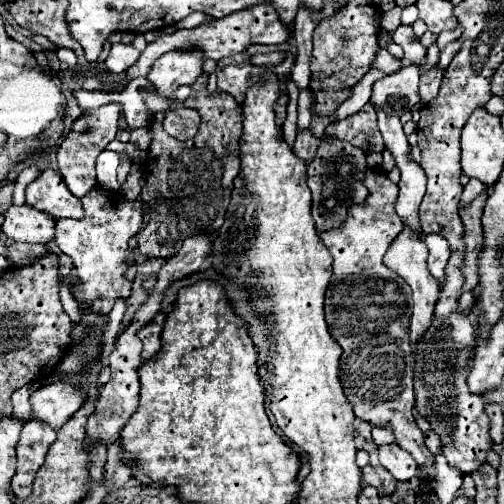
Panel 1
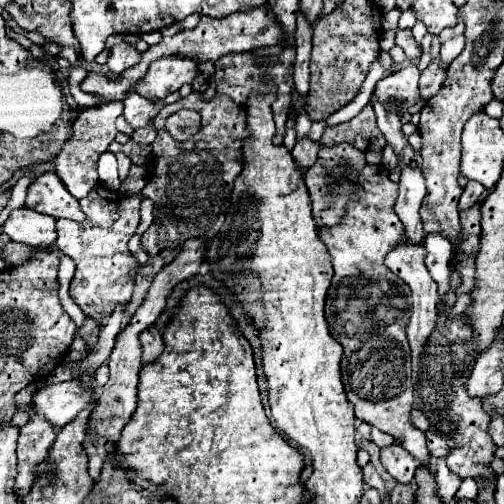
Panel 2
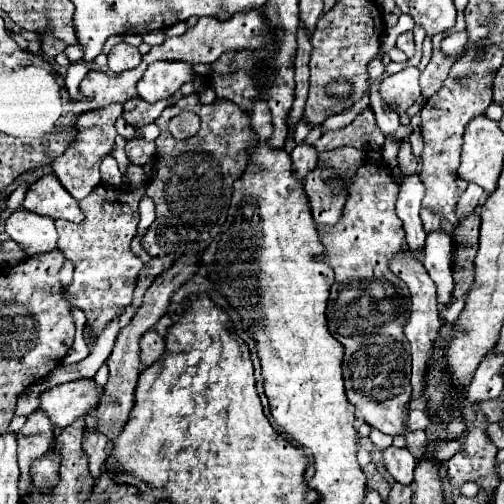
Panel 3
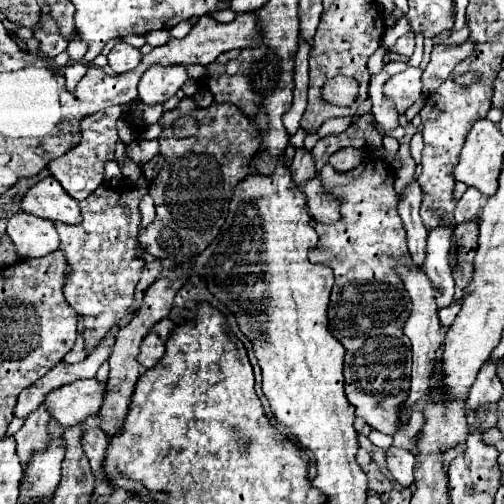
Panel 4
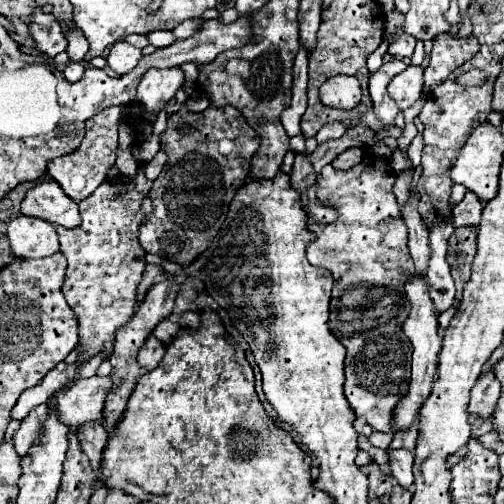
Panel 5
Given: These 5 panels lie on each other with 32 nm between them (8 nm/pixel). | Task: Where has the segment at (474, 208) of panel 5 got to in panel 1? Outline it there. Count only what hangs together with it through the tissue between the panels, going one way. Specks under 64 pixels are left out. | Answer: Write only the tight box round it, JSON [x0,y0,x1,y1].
[460,180,486,208]

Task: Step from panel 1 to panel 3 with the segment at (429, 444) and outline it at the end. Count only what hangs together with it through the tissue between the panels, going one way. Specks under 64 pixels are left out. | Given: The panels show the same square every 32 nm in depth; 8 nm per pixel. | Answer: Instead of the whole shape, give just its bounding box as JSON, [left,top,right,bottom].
[430,440,463,461]

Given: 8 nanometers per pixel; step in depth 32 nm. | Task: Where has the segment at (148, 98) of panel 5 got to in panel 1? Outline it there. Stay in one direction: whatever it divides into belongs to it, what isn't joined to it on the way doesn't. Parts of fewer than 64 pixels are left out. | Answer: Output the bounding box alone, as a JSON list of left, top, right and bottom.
[146,50,204,98]

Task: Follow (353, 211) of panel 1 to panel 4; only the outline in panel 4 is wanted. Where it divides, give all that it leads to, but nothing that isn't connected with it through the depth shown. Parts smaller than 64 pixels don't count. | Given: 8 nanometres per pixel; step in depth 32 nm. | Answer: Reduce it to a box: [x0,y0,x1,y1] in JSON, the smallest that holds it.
[310,158,412,434]

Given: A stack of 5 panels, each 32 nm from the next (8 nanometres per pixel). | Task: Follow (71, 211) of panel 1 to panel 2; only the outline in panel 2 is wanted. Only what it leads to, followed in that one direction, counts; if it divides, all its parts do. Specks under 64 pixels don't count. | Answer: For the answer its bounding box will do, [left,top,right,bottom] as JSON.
[24,172,84,220]

